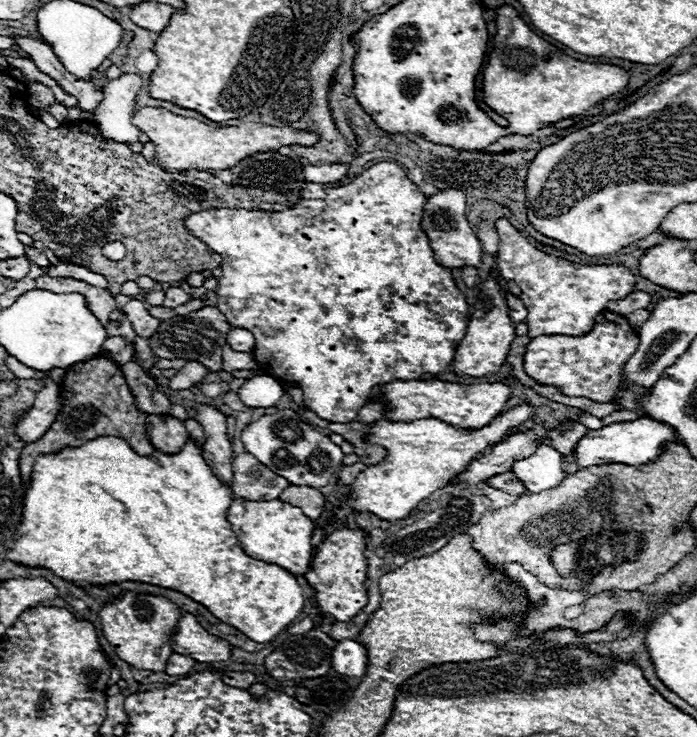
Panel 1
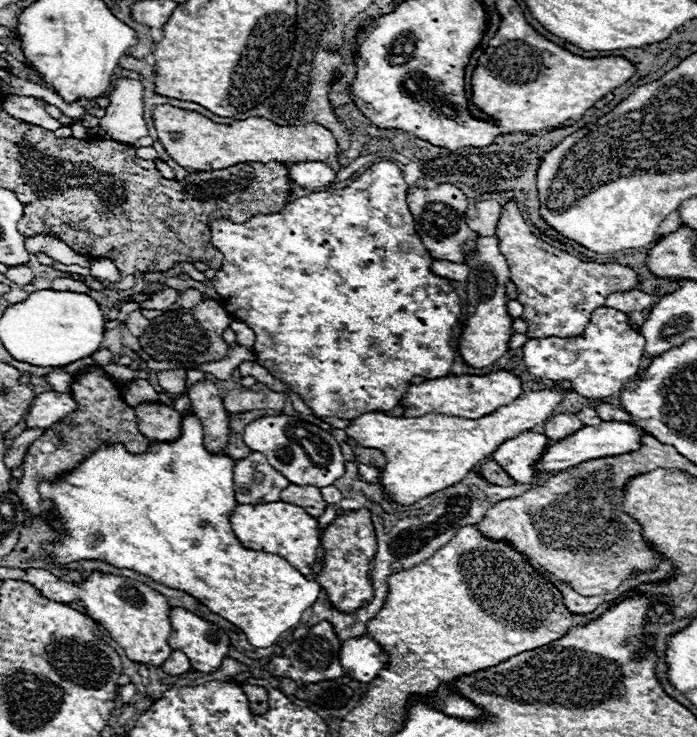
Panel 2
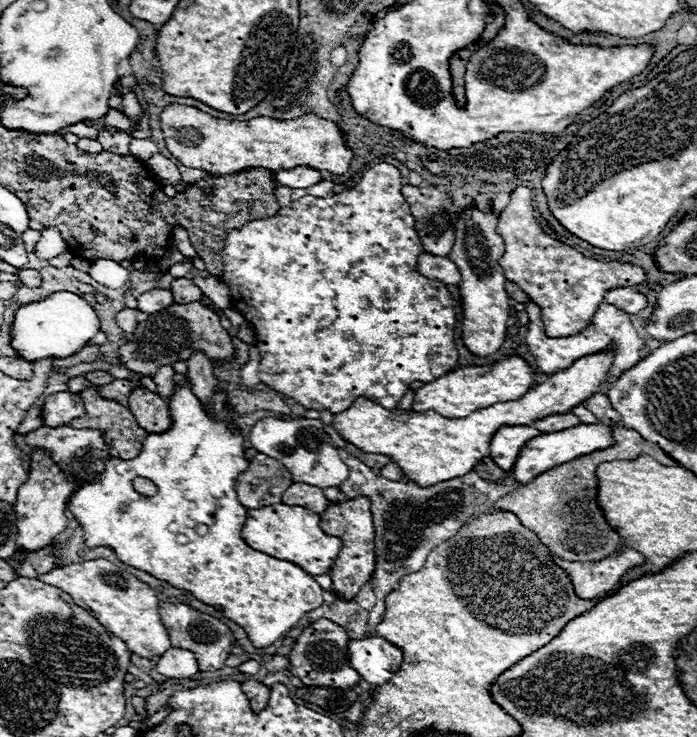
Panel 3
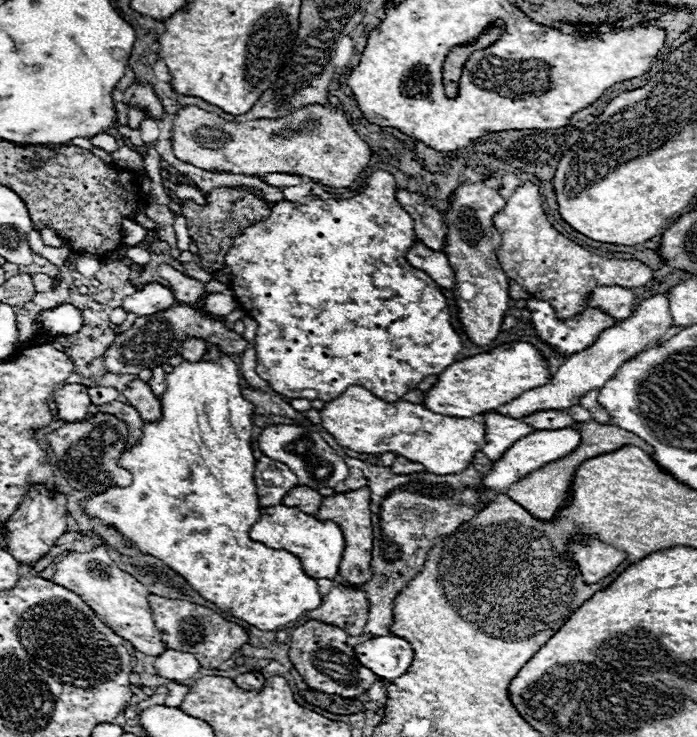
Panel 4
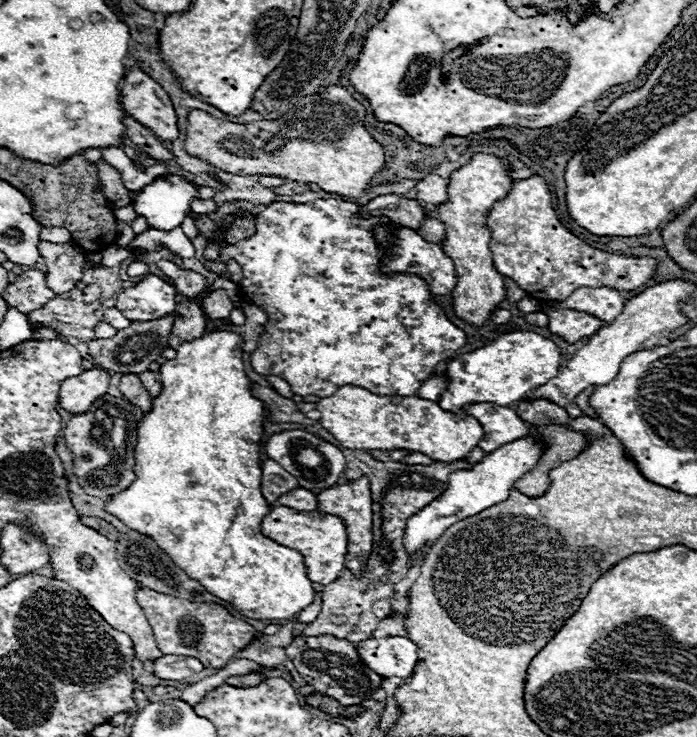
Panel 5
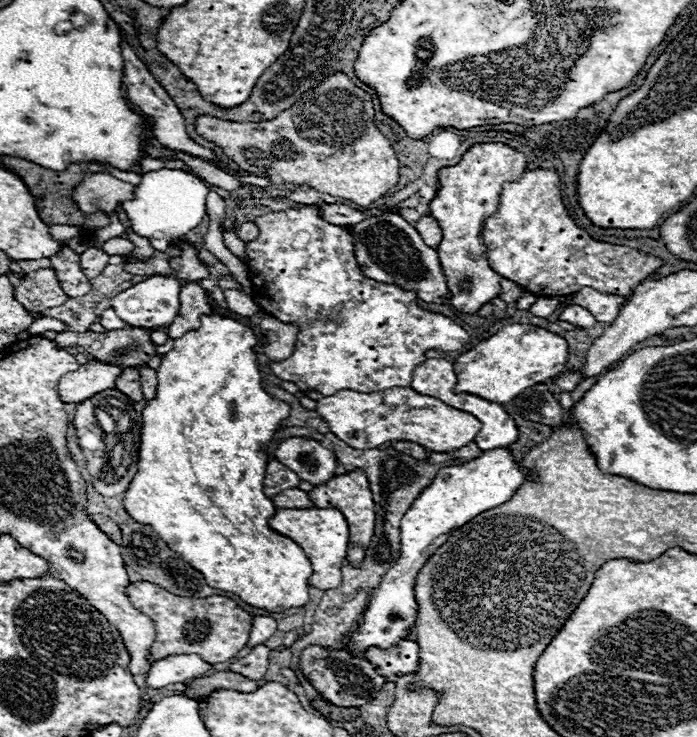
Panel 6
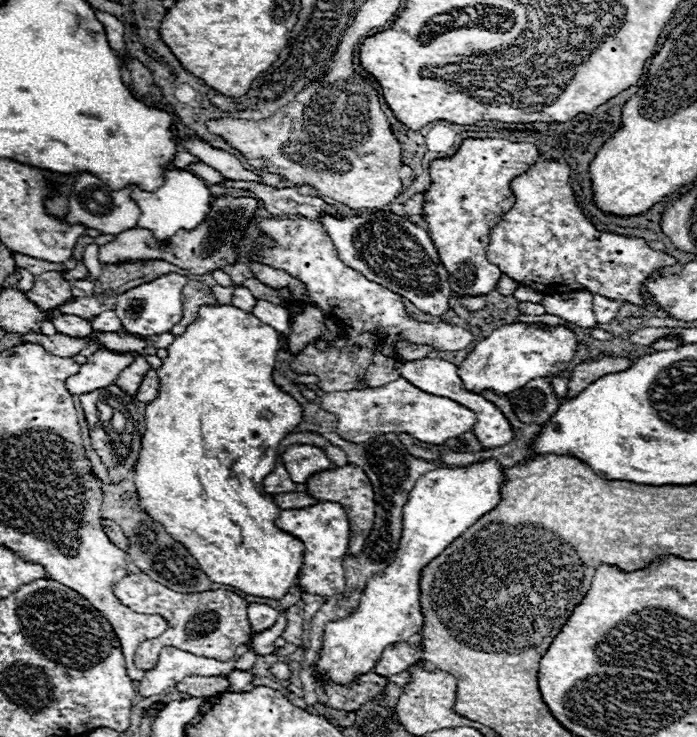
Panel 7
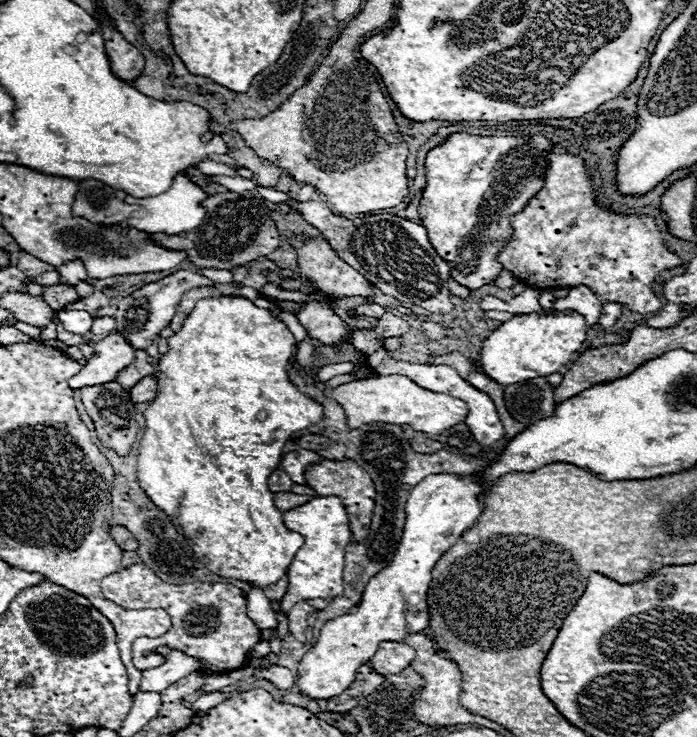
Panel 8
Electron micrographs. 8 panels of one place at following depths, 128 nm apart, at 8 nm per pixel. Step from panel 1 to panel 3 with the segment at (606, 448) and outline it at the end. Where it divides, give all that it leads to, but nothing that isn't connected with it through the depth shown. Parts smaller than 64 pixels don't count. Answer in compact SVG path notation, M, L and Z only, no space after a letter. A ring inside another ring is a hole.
M580 424L580 426L568 428L568 430L560 430L560 432L544 432L536 438L532 438L528 444L524 444L524 450L520 450L516 464L508 472L508 476L514 478L516 482L526 484L532 478L536 478L538 474L542 474L554 466L560 466L564 462L570 462L570 460L590 454L594 450L608 448L612 444L614 444L614 438L612 438L612 428L608 424Z

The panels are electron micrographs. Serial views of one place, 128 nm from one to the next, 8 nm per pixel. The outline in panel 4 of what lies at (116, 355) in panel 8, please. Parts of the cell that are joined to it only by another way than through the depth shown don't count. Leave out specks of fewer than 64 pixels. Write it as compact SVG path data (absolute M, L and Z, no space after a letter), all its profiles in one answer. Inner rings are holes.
M66 384L54 392L52 400L56 404L58 418L64 422L84 420L88 414L88 406L92 404L88 386L84 384Z

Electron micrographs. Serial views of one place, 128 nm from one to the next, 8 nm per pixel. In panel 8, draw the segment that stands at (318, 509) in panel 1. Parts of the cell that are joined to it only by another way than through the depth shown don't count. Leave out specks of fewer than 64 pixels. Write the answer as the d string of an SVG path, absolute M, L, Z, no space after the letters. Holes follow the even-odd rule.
M276 492L274 494L274 504L282 512L292 510L292 508L296 508L308 500L310 500L310 496L300 496L300 494L292 494L292 492Z

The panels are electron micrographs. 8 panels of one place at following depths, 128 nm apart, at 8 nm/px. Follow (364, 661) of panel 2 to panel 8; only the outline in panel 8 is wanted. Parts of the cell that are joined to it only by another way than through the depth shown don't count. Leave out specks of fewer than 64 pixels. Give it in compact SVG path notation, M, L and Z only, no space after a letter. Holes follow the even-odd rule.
M384 642L378 646L376 656L370 660L370 666L382 674L400 674L416 658L416 652L402 642Z

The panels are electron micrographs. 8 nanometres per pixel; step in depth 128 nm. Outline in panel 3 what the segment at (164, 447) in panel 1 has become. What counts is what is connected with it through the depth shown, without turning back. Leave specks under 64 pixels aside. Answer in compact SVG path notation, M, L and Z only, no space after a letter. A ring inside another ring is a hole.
M142 386L134 388L128 398L128 408L132 410L138 424L146 432L160 434L160 432L168 430L168 424L170 424L168 404L158 394L154 394Z

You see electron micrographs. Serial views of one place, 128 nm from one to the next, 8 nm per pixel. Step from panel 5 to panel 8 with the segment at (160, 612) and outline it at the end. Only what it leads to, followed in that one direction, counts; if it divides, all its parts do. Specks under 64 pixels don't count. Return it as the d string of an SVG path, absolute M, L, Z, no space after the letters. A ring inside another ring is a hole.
M136 562L128 568L122 568L120 572L114 572L112 576L104 576L104 580L100 582L102 594L112 600L114 604L120 604L122 608L162 608L170 614L172 618L172 628L160 636L160 638L136 638L132 644L132 662L138 670L148 670L148 668L156 668L160 664L166 662L166 656L162 654L154 654L152 650L158 646L168 646L172 650L180 650L188 656L194 656L200 660L200 664L208 670L218 670L216 674L228 674L232 670L238 670L244 660L248 658L248 652L252 646L256 646L260 642L260 628L248 618L246 614L246 598L242 594L240 588L232 586L232 584L222 584L222 582L190 582L190 584L182 584L182 586L174 586L174 584L166 584L162 582L146 564Z

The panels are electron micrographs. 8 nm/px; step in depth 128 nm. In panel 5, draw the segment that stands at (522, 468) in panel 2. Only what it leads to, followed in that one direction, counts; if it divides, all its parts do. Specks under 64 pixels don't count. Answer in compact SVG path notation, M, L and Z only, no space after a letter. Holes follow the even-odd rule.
M468 404L462 410L480 420L484 436L478 446L486 454L494 452L502 444L528 436L528 426L520 420L520 416L516 416L512 408L500 408L496 404Z

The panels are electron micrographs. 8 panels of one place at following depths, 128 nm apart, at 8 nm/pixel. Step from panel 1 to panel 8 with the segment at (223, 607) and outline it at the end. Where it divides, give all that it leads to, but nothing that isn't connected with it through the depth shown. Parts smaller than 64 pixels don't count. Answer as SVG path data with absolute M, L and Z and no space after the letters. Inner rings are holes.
M218 296L198 300L180 332L168 338L168 346L170 350L156 368L158 396L144 410L146 430L138 448L138 482L160 510L178 520L206 568L254 586L274 584L288 572L304 540L284 526L266 478L278 468L280 452L290 434L318 424L324 416L324 408L288 380L288 362L294 354L296 338L270 310L258 308L242 296ZM260 410L268 412L266 420L256 418Z

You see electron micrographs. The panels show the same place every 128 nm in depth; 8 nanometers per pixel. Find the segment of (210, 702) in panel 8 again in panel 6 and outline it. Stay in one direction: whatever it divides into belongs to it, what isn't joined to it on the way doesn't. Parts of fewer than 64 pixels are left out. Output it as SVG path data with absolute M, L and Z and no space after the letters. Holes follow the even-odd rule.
M266 644L256 646L246 658L238 658L232 662L232 666L228 670L248 678L248 680L260 680L268 668L268 660L270 660L270 652L272 648L268 648Z

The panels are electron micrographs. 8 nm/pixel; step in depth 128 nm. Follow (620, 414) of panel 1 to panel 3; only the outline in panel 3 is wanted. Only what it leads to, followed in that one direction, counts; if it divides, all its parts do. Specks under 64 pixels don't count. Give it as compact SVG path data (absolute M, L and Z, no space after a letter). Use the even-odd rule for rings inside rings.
M604 394L590 396L588 400L584 400L582 406L586 406L604 424L620 424L620 420L622 420L620 414L610 406L610 402L608 402L608 398Z

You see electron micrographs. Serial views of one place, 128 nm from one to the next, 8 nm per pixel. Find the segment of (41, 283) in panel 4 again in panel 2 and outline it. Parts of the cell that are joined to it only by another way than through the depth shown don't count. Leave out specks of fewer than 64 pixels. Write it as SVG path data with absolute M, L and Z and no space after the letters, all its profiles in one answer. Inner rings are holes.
M12 266L12 268L8 268L6 276L8 276L12 282L20 284L20 286L30 284L30 282L34 280L34 274L32 274L32 270L30 270L28 266Z

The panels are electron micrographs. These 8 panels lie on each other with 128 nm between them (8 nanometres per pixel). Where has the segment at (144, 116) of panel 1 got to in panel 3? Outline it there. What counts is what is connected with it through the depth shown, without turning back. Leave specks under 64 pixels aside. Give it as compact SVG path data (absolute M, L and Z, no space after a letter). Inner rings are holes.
M170 104L162 112L162 132L170 154L188 168L200 168L210 174L236 174L248 168L268 168L272 172L310 166L318 172L326 170L336 176L348 172L354 158L342 130L332 120L314 114L296 120L252 118L246 122L228 122L214 118L198 108Z

